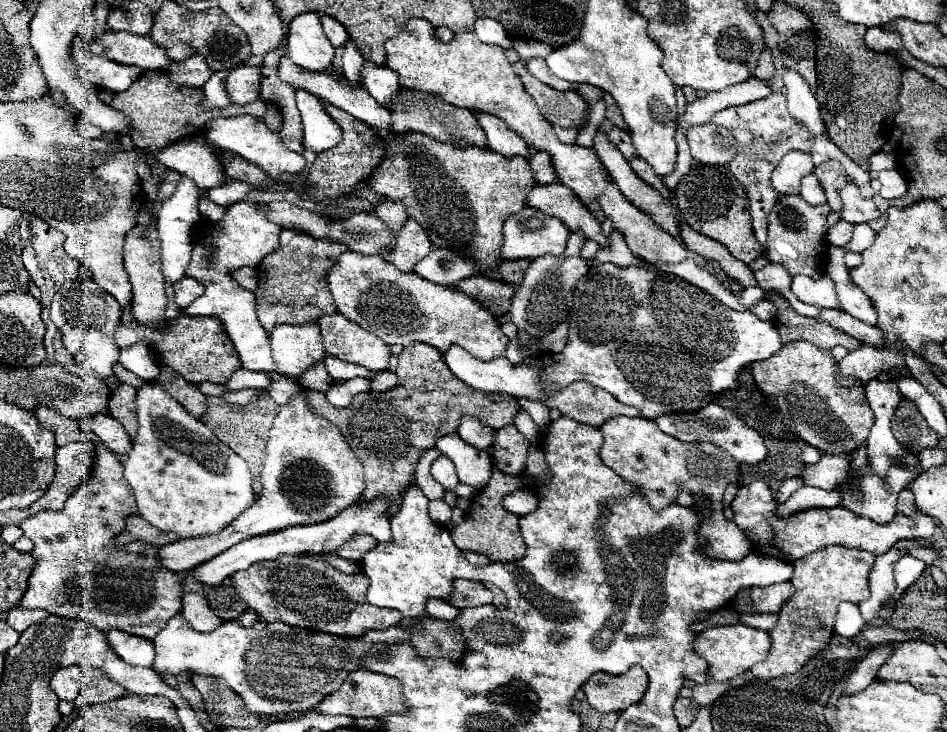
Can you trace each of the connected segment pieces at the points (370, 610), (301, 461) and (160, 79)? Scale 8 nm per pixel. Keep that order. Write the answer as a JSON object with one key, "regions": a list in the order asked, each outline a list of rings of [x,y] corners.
{"regions":[[[[284,555],[276,561],[258,561],[250,569],[234,573],[232,581],[236,593],[268,623],[284,621],[294,627],[322,633],[360,637],[370,629],[386,629],[402,621],[400,613],[374,607],[366,601],[366,591],[370,587],[366,573],[348,575],[334,569],[328,561],[312,559],[308,555]]],[[[306,389],[300,391],[286,403],[278,407],[278,415],[270,429],[266,459],[262,465],[262,493],[232,525],[224,531],[204,537],[180,539],[176,543],[164,545],[158,551],[160,563],[176,573],[186,573],[196,569],[200,563],[210,561],[218,553],[230,549],[232,545],[272,531],[282,531],[294,525],[324,523],[344,511],[348,505],[362,499],[364,491],[364,467],[360,459],[348,447],[348,441],[326,417],[312,413],[308,405]]],[[[146,71],[134,81],[126,91],[116,93],[110,101],[110,107],[122,111],[130,119],[130,137],[136,147],[150,147],[158,145],[164,147],[168,143],[180,141],[190,135],[198,135],[204,131],[208,121],[212,117],[230,117],[230,115],[254,115],[264,117],[266,103],[262,99],[256,99],[254,103],[248,103],[244,107],[230,105],[228,109],[214,109],[214,111],[202,111],[200,101],[204,93],[202,89],[188,89],[180,85],[172,85],[168,81],[168,75],[164,71]]]]}

